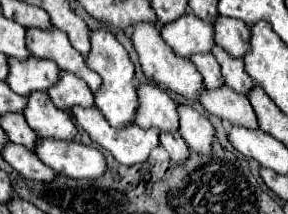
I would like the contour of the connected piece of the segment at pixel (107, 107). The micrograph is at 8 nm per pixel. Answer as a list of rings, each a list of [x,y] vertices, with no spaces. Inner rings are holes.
[[[97,30],[97,32],[91,32],[91,54],[85,60],[87,60],[87,66],[103,78],[103,84],[95,94],[95,102],[97,102],[97,108],[107,118],[107,122],[111,122],[111,126],[117,126],[117,128],[135,124],[133,122],[137,114],[137,88],[133,84],[135,66],[129,60],[129,54],[125,52],[125,48],[115,40],[111,32]]]

